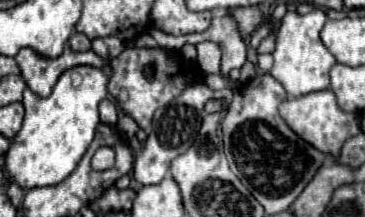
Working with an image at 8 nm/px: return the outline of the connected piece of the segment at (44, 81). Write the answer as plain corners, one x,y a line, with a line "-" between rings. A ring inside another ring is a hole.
64,47
62,55
56,59
40,57
32,49
20,49
16,55
16,63
22,71
22,79
26,81
28,89
32,89
38,97
48,97
58,77
76,65
90,65
90,67
104,67
108,65
106,59
98,57
94,51
72,51
70,47

